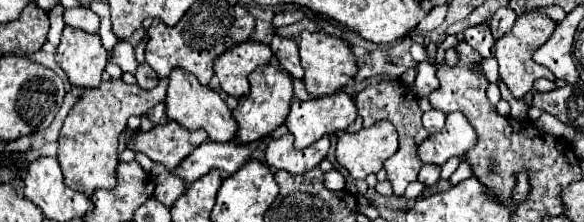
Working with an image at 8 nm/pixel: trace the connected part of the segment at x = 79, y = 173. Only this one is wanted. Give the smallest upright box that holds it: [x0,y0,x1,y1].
[58,77,168,197]

